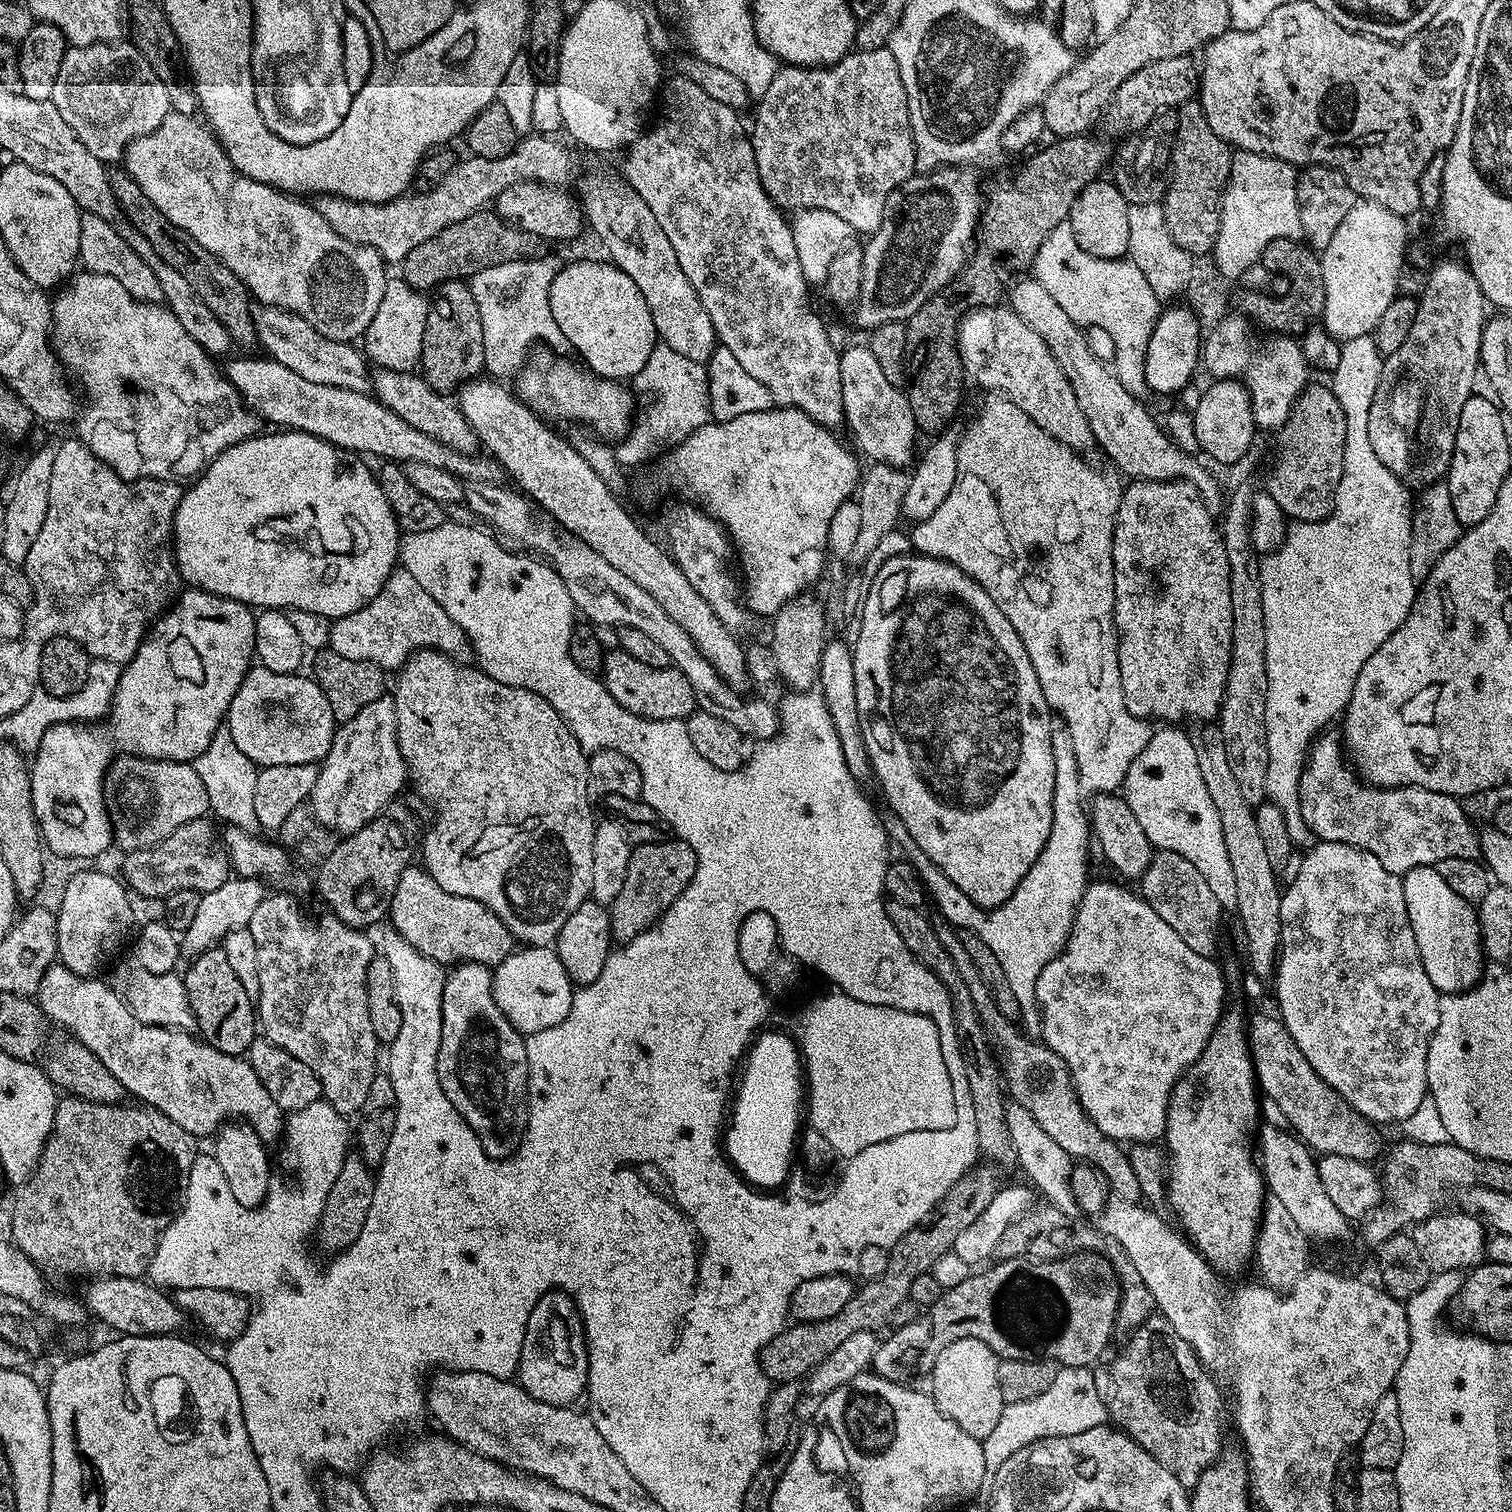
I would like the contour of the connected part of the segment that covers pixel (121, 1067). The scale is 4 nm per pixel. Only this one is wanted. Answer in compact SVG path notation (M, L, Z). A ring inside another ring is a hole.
M53 962L40 978L39 1011L47 1019L49 1016L54 1023L61 1024L68 1031L65 1033L71 1034L79 1044L86 1046L86 1050L90 1050L90 1054L94 1054L94 1058L98 1058L98 1062L102 1062L102 1066L106 1066L106 1070L110 1070L110 1074L114 1074L114 1078L122 1082L130 1096L137 1096L140 1099L137 1101L166 1114L170 1122L178 1122L178 1126L182 1126L182 1130L186 1130L191 1136L211 1137L219 1132L223 1125L240 1121L248 1123L265 1142L276 1140L279 1136L281 1139L282 1109L268 1093L247 1059L222 1054L205 1044L203 1039L197 1038L191 1031L143 1024L128 1006L120 1001L114 989L102 981L100 978L79 976L66 965Z

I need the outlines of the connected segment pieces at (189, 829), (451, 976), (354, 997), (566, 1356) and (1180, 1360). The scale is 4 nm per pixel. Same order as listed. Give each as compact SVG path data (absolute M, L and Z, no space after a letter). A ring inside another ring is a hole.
M201 818L186 822L162 842L137 852L127 853L122 880L131 891L150 898L163 900L178 890L206 893L218 890L230 878L228 853L224 851L218 832L212 829L211 819Z
M457 964L445 975L442 994L442 1042L436 1055L438 1082L454 1110L462 1114L484 1147L484 1154L504 1160L515 1152L528 1127L528 1045L502 1014L492 993L493 969L487 964Z
M268 894L262 902L258 902L258 910L254 910L254 914L248 923L250 934L254 934L254 947L258 950L258 986L260 994L258 997L258 1024L262 1029L263 1035L268 1038L271 1044L276 1044L282 1050L286 1050L290 1054L294 1054L294 1058L298 1058L302 1062L306 1062L306 1066L310 1066L310 1070L314 1070L314 1074L320 1080L320 1090L323 1099L334 1106L334 1110L341 1117L359 1113L361 1106L366 1102L366 1093L370 1090L370 1082L374 1082L374 1078L378 1074L376 1068L376 1051L382 1048L379 1040L374 1034L374 1022L370 1022L370 1006L368 1005L368 987L366 986L366 974L368 967L374 955L372 944L367 940L365 933L359 928L351 928L346 926L341 920L337 920L331 914L324 914L324 917L315 924L310 917L304 916L304 912L300 909L300 904L295 895L292 894Z
M548 1292L534 1307L524 1327L522 1354L518 1361L518 1383L538 1402L559 1408L575 1405L588 1387L588 1345L584 1339L584 1319L575 1300L567 1292Z
M1159 1314L1149 1316L1145 1324L1141 1324L1139 1328L1131 1333L1132 1336L1124 1344L1124 1349L1116 1356L1116 1361L1112 1364L1112 1400L1110 1396L1110 1416L1114 1419L1115 1427L1119 1428L1132 1439L1138 1446L1142 1446L1142 1450L1146 1450L1156 1459L1159 1464L1166 1466L1166 1470L1170 1470L1170 1474L1174 1474L1178 1478L1178 1482L1182 1482L1182 1486L1189 1490L1196 1487L1198 1478L1202 1478L1205 1470L1213 1464L1220 1455L1222 1455L1222 1447L1220 1443L1224 1440L1224 1428L1220 1425L1220 1392L1221 1385L1217 1384L1214 1377L1200 1365L1199 1358L1196 1357L1196 1351L1190 1347L1182 1338L1178 1338L1178 1334L1174 1330L1174 1326L1170 1326L1170 1322L1166 1322L1166 1318Z

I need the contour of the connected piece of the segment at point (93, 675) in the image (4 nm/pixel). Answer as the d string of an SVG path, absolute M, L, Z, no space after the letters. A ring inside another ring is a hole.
M106 658L89 659L88 677L78 694L65 698L43 690L37 691L34 696L34 706L29 706L16 713L14 720L15 723L20 723L20 728L10 729L7 739L15 744L22 753L32 754L40 747L40 739L46 728L53 728L56 724L69 722L103 721L109 715L112 707L112 699L120 681L121 671L121 665L110 662ZM32 724L40 725L37 728L32 728Z

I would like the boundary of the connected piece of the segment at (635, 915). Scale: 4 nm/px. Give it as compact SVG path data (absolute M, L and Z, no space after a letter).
M665 838L653 844L635 845L630 854L630 866L626 870L626 886L622 886L622 894L618 894L618 898L614 898L614 902L610 905L613 941L627 942L645 932L647 928L651 928L660 919L660 915L680 897L682 890L686 890L695 873L696 855L685 840Z

